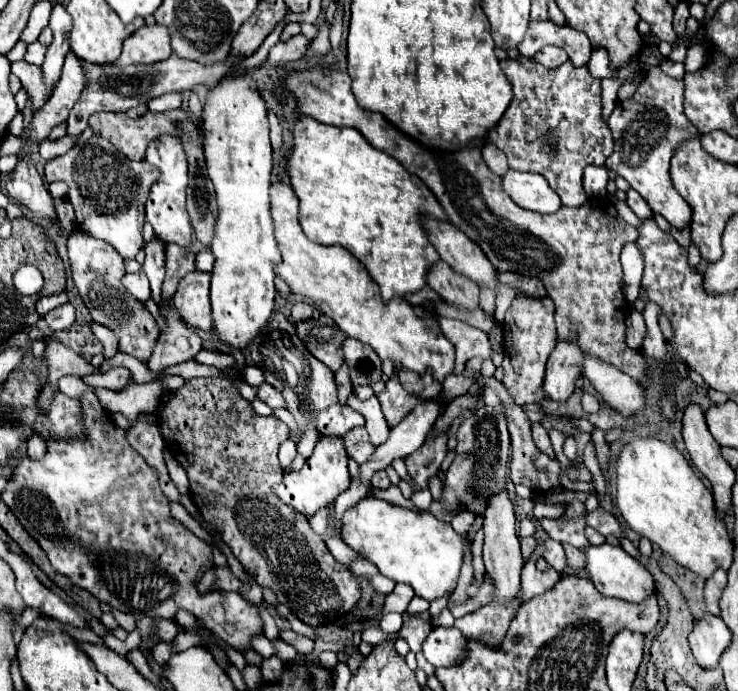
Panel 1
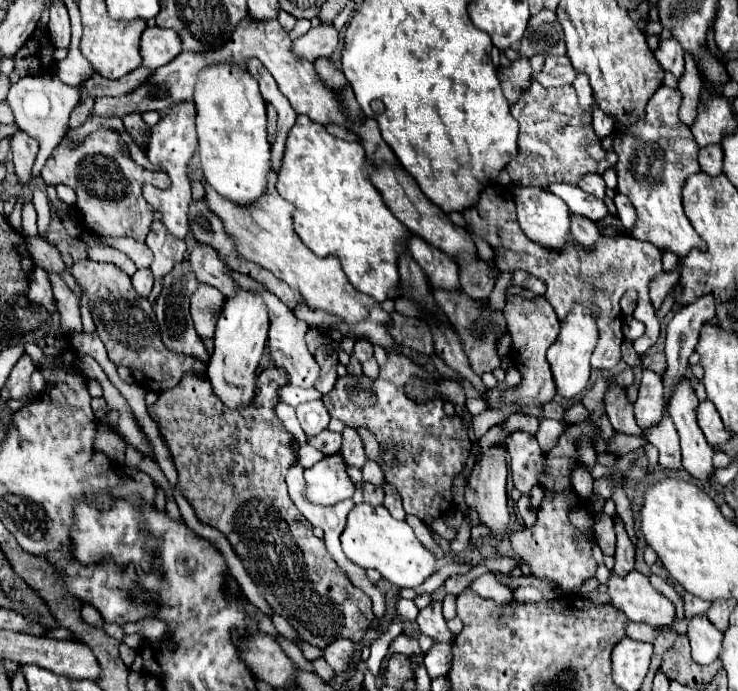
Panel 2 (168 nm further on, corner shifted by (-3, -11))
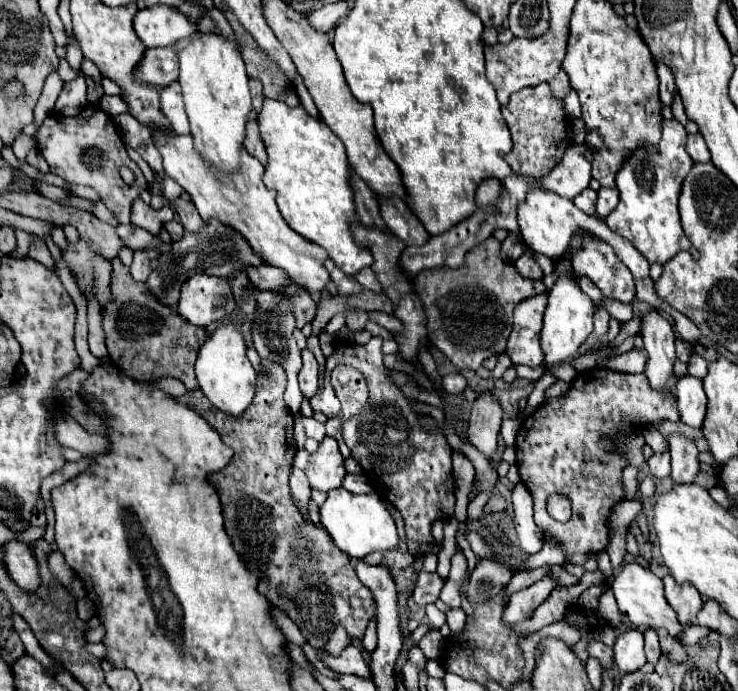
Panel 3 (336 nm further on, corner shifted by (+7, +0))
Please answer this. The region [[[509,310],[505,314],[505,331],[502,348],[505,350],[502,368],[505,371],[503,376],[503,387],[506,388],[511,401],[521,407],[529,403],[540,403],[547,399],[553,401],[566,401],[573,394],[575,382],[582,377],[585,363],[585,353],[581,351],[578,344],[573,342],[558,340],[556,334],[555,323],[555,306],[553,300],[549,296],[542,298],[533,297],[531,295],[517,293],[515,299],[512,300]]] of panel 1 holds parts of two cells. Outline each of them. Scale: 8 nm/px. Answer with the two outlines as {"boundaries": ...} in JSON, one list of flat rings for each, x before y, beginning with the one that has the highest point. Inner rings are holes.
{"boundaries":[[[517,293,512,301,509,310,506,310,505,331,500,344,505,350,502,364,505,376,502,383,511,401,523,407,529,403,540,403,545,398,548,399,543,390,543,383,549,354,558,342,554,318,555,306,553,300,546,295,538,298]],[[558,340,546,363,543,390,548,399,568,400,577,389,575,382,582,377,585,355,578,344]]]}

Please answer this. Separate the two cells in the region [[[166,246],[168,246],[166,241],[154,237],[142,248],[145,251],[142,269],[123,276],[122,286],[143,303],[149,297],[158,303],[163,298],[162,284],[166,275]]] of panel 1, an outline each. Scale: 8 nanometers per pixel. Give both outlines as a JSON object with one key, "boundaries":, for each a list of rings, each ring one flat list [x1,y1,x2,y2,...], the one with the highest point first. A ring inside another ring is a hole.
{"boundaries":[[[154,237,142,248,145,251,142,269,150,283,151,297,158,303,163,298,162,284,166,275,166,246,168,246,166,241]],[[139,269,134,273,126,273,122,279,122,286,127,289,127,292,132,294,134,298,143,303,151,297,150,283,143,269]]]}

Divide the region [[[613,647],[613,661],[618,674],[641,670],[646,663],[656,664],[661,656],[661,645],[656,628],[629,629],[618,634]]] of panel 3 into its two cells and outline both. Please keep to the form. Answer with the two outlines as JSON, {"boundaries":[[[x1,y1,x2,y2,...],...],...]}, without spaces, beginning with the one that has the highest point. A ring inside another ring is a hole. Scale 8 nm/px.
{"boundaries":[[[646,627,643,631,643,637,645,640,645,655,647,658,647,663,656,664,656,661,660,659,661,656,661,645,659,634,656,628]],[[629,629,618,634,613,647,613,661,618,674,629,674,641,670,647,663,645,655,645,640,642,630]]]}

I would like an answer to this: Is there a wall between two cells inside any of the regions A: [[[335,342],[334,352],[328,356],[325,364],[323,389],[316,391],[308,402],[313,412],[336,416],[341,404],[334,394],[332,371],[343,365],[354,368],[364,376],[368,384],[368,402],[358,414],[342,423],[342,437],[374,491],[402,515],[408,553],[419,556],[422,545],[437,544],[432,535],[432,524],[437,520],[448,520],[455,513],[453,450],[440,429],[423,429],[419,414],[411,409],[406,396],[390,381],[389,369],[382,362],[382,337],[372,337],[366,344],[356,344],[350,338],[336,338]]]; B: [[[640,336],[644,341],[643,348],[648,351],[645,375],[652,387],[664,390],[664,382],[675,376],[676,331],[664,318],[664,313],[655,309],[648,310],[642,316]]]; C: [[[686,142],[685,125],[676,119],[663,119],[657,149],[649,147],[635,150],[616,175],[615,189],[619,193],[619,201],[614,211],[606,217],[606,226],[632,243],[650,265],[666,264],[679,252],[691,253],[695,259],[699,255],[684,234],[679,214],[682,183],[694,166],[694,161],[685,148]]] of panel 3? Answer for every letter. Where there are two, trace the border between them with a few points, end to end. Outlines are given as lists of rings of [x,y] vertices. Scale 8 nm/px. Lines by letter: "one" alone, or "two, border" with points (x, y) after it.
A: one
B: one
C: one

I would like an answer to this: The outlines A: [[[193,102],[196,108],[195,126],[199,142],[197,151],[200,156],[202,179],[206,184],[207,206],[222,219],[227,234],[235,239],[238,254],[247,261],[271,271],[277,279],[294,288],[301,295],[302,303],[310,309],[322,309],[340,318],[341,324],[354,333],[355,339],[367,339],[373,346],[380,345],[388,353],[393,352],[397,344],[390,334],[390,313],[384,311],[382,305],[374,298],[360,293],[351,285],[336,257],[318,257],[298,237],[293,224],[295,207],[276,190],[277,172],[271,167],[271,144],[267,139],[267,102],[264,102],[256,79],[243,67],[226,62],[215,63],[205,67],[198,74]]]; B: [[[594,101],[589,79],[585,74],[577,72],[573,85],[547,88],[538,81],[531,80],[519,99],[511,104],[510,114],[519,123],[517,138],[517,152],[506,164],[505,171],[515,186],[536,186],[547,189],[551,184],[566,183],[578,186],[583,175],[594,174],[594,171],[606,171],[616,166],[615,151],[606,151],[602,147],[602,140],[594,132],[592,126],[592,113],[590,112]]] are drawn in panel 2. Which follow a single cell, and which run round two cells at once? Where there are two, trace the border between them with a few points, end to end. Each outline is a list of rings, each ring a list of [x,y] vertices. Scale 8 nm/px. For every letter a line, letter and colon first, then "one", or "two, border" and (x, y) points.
A: two, border (271, 169), (266, 176), (266, 189), (256, 200), (245, 206), (240, 206), (206, 185)
B: two, border (573, 85), (577, 100), (589, 111)

